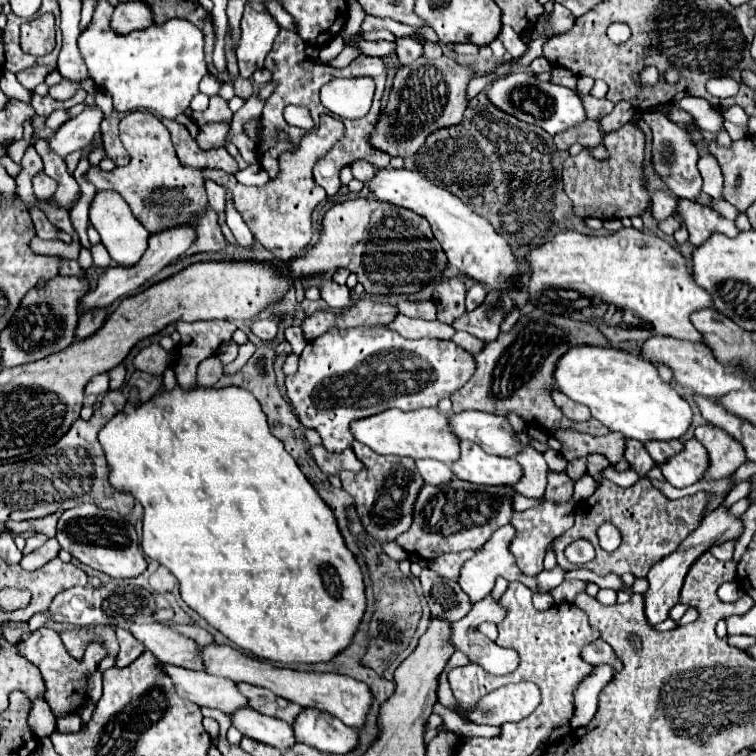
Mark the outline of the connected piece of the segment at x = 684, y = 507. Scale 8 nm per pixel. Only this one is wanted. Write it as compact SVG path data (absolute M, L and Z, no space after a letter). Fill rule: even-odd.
M640 478L634 486L630 488L620 488L610 480L602 480L602 484L598 486L598 490L588 498L578 502L574 514L574 526L562 534L560 538L556 538L548 550L552 550L558 558L558 566L562 570L572 570L574 566L570 562L566 562L564 558L564 548L572 542L578 540L580 536L590 536L594 548L596 548L596 558L592 562L588 562L584 568L604 576L604 574L626 574L632 572L634 576L646 576L646 572L662 558L670 556L678 544L682 544L682 540L686 540L686 536L690 536L702 522L702 516L706 512L710 496L706 492L696 492L694 496L686 496L680 500L666 500L658 488L652 486L652 482L648 478ZM610 522L614 524L620 534L622 534L622 544L618 546L618 550L614 552L606 552L598 546L598 536L596 530L604 524Z

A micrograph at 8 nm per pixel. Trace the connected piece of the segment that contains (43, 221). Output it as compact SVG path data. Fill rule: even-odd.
M32 208L30 210L30 216L32 216L32 224L34 224L34 228L36 228L36 234L40 236L40 238L46 238L46 240L58 240L58 236L60 236L60 230L46 218L46 214L42 212L42 210L38 210L38 208Z

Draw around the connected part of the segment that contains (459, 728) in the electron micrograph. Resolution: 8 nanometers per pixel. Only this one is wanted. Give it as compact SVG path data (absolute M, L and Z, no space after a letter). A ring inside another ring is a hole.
M436 702L436 704L434 704L434 714L442 716L444 726L446 726L446 728L450 728L452 732L456 732L456 734L468 734L468 736L470 736L470 732L468 732L468 730L470 730L470 724L462 722L462 718L460 718L454 710L444 708L440 702Z

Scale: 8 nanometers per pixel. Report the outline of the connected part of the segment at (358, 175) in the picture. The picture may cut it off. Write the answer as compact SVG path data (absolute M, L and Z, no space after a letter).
M354 160L354 162L350 164L350 168L352 168L354 178L356 178L356 180L362 180L362 182L370 180L368 176L374 174L374 166L372 166L370 162L366 162L366 160Z

